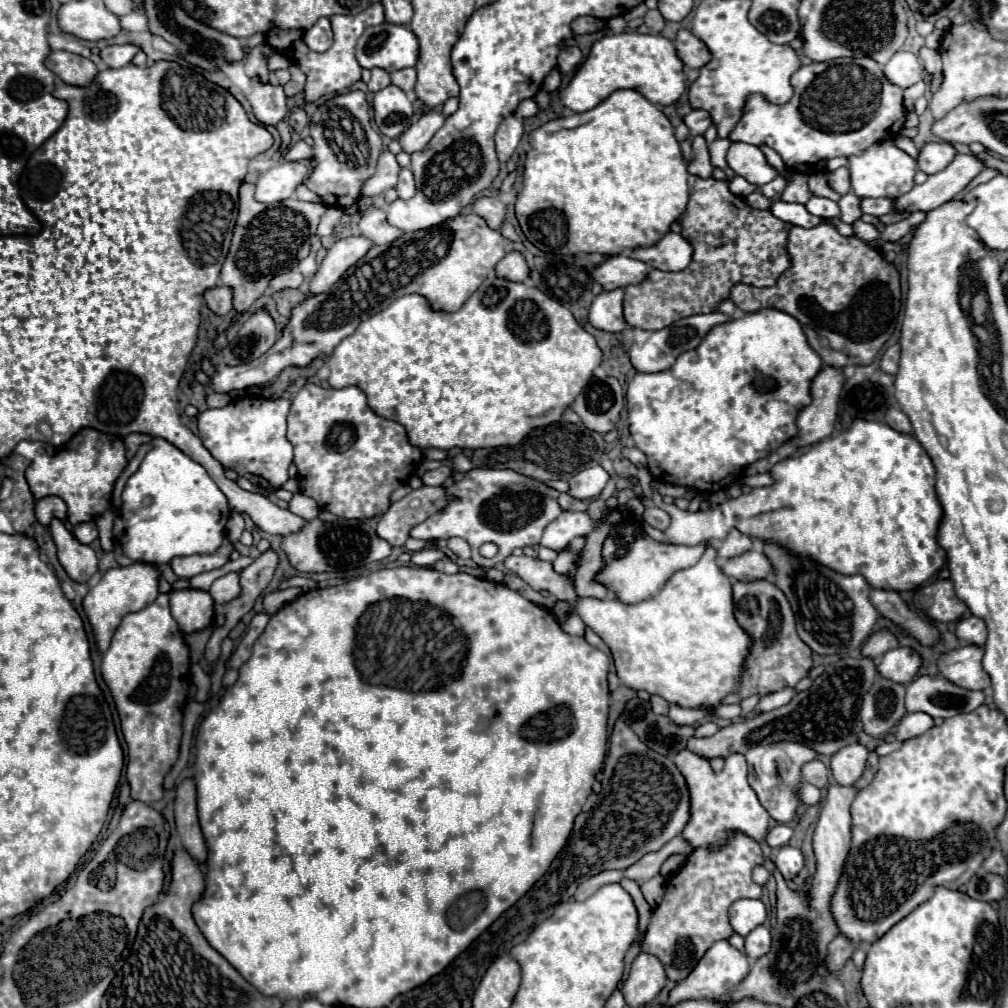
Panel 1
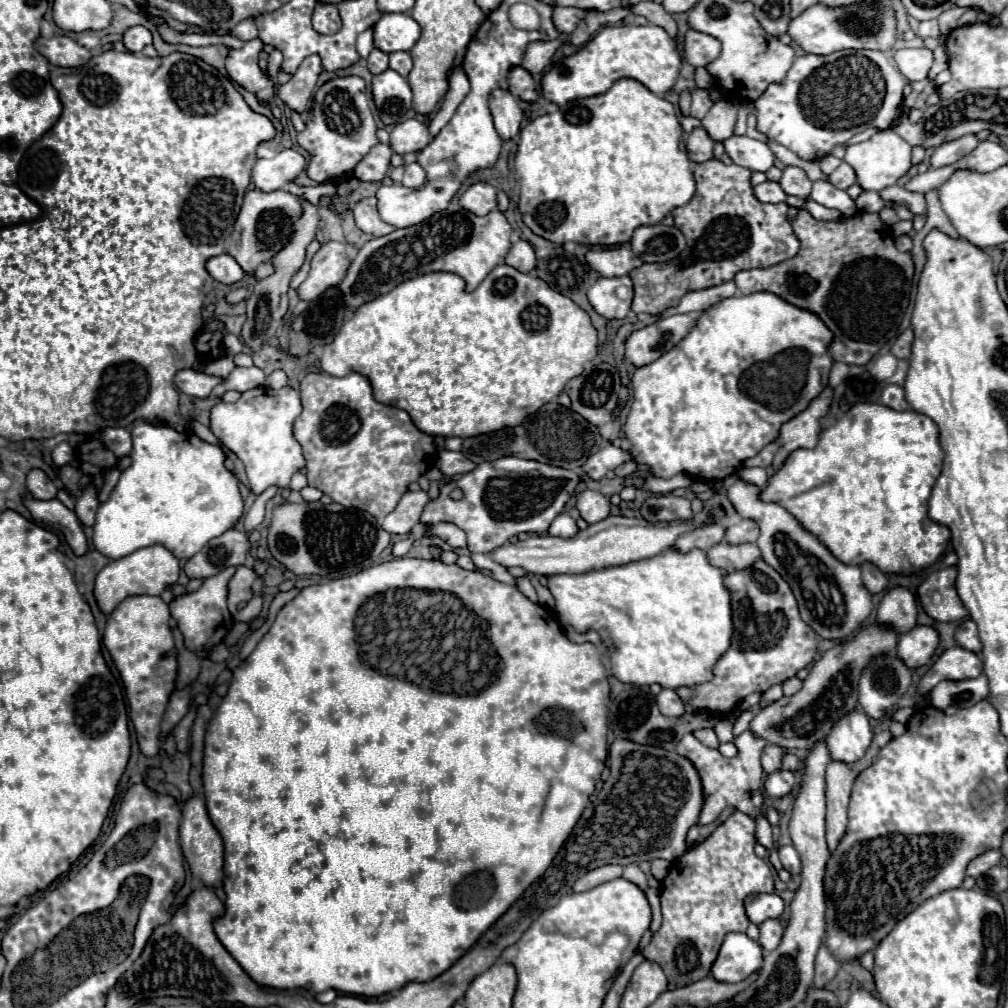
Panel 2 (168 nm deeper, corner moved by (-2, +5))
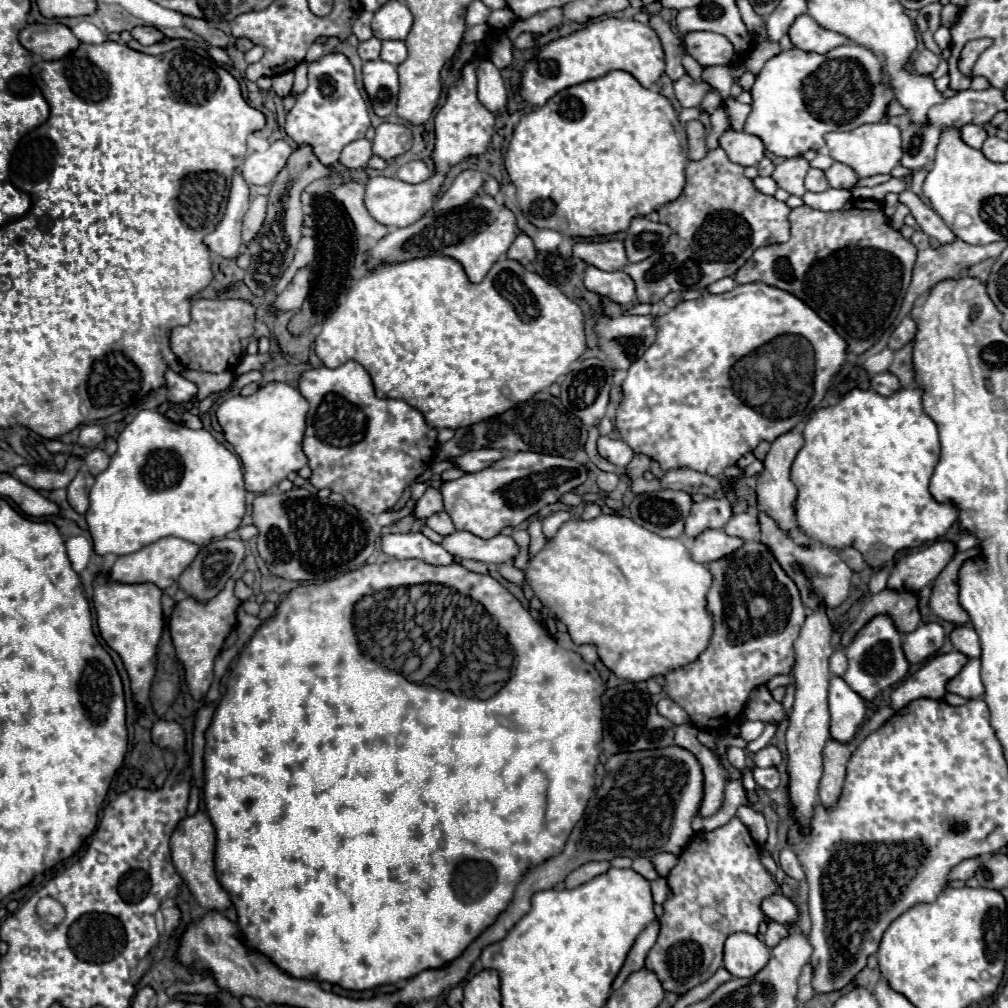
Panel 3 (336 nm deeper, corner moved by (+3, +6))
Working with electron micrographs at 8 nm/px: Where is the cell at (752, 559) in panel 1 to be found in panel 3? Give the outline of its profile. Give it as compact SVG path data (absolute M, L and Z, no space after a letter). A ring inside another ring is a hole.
M706 530L694 538L690 546L690 554L700 564L710 564L724 556L734 554L744 542L732 536L726 536L724 530Z

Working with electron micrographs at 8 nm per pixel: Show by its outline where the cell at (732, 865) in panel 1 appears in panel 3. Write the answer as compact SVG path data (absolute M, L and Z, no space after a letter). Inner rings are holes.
M736 816L728 824L712 832L698 832L688 844L688 848L680 854L678 864L670 870L666 882L672 896L662 904L664 916L660 920L660 934L646 956L646 968L650 968L662 980L664 990L684 994L690 988L706 982L722 966L722 948L726 936L734 932L758 932L758 926L764 920L758 904L766 896L778 892L778 884L760 862L758 844Z

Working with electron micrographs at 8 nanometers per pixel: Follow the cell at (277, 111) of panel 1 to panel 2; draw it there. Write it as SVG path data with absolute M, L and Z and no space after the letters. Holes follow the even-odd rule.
M259 39L245 41L239 49L229 49L225 67L233 81L237 81L247 91L255 93L261 101L267 101L275 95L273 81L259 69L259 51L263 49L263 43Z

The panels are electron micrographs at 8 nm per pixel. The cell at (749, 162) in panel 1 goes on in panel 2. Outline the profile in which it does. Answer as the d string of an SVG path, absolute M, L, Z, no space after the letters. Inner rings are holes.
M733 135L729 139L723 141L727 155L731 157L731 161L739 167L747 167L751 171L767 171L769 167L773 167L775 155L771 153L771 149L757 139L751 139L747 135Z

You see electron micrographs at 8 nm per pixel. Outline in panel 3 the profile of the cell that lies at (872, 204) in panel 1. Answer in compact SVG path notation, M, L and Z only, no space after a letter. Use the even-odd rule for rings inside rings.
M904 190L900 194L898 202L906 204L910 208L910 214L916 218L916 222L918 222L918 226L920 226L922 232L926 232L928 236L936 238L940 244L952 242L956 238L954 232L942 222L942 218L932 208L928 208L912 190Z

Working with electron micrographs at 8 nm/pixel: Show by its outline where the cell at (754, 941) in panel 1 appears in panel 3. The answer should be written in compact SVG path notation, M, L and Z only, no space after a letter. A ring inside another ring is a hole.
M768 922L768 930L764 934L764 944L768 948L776 946L784 936L788 936L788 928L784 924L778 924L778 922Z

